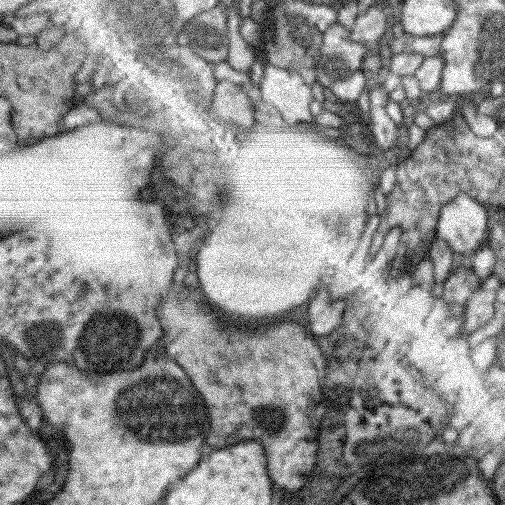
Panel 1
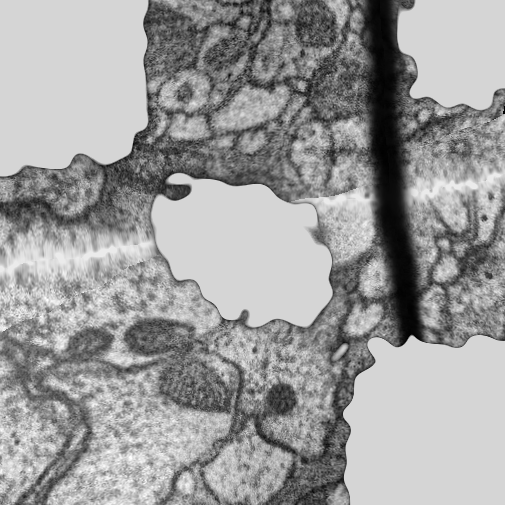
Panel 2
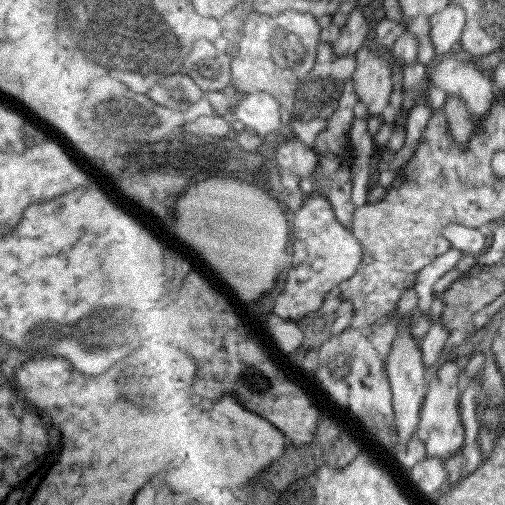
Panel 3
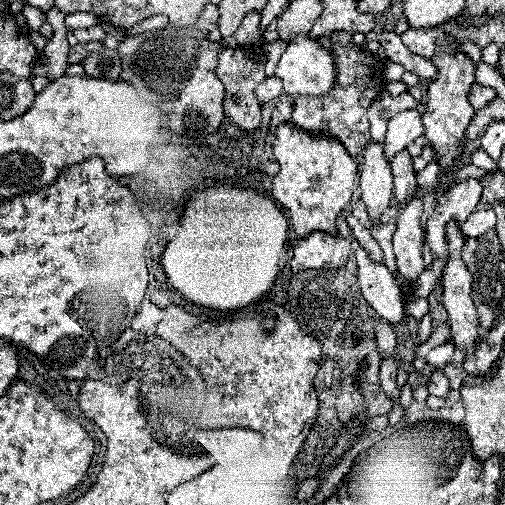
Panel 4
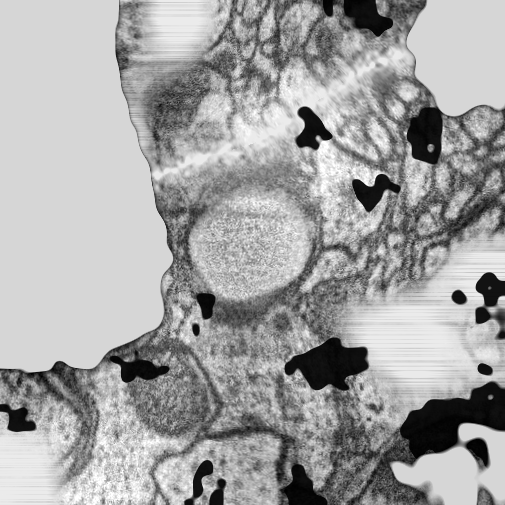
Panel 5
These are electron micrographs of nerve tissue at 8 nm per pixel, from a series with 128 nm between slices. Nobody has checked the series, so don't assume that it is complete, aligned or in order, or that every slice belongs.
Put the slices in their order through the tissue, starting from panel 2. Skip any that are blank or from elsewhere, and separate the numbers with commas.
2, 3, 1, 5, 4

